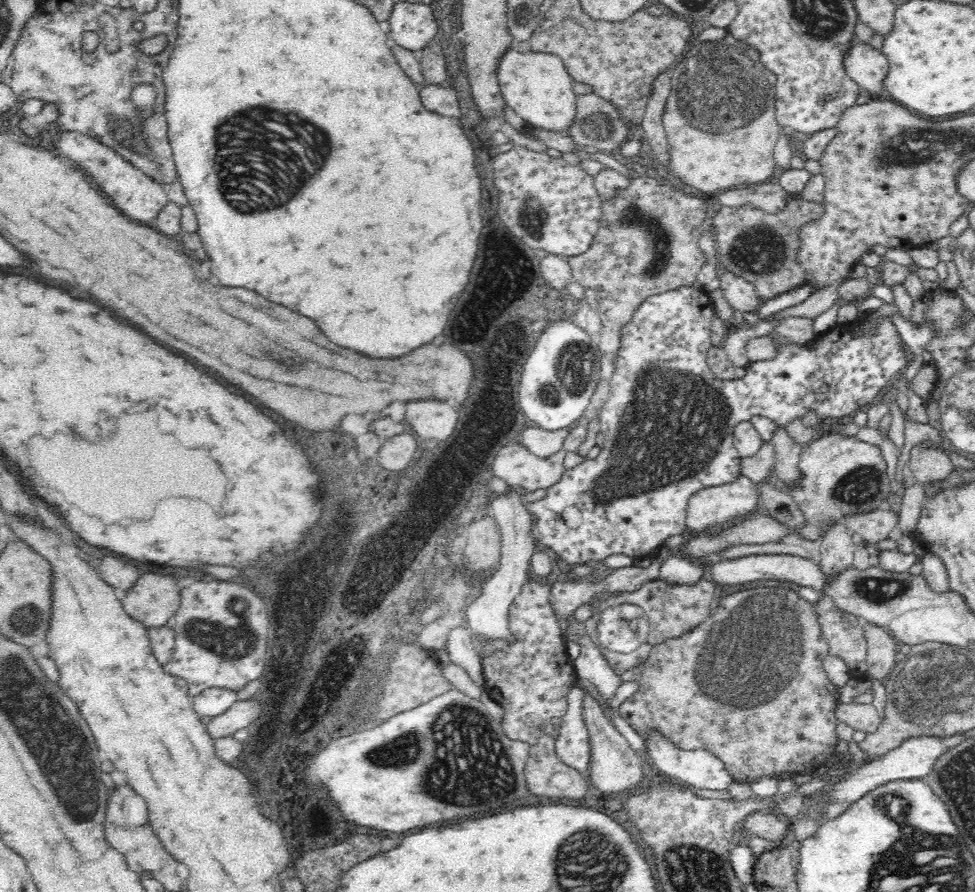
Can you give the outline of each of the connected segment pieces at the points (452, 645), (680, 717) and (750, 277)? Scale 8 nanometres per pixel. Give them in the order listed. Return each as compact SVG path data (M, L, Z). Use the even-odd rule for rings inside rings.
M456 628L448 635L448 641L444 646L448 658L452 663L466 671L470 678L479 686L485 686L481 661L474 651L474 640L472 634L468 631L461 633Z
M720 585L718 586L717 598L724 598L724 600L716 602L711 615L702 620L701 624L697 624L686 634L664 639L651 648L649 658L644 662L644 670L639 679L637 692L618 706L618 712L644 739L650 739L652 735L659 735L682 750L704 749L714 753L726 763L726 768L734 780L742 783L751 783L755 778L761 776L777 777L786 773L804 772L812 774L815 769L824 765L825 760L835 751L835 746L838 744L835 710L840 692L840 687L830 680L823 666L823 658L828 654L829 646L828 639L822 632L815 605L800 599L798 594L789 588L748 588L742 592L740 585L729 586L729 588L732 596L723 595L728 592L722 592Z
M789 193L788 199L778 212L769 213L752 206L721 204L718 213L713 213L710 228L716 246L716 256L721 268L746 279L755 286L763 300L774 298L787 290L798 287L804 280L803 270L794 264L796 236L792 236L801 224L821 214L820 200L804 199L800 193Z

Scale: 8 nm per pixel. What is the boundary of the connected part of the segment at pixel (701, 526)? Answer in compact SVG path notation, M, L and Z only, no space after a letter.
M742 474L728 483L701 488L688 499L686 513L687 537L696 537L705 533L728 529L730 526L744 521L746 516L755 513L758 502L757 486Z

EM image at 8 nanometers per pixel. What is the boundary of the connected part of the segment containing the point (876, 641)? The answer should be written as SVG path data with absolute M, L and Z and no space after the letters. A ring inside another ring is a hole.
M866 623L863 626L866 639L866 664L868 676L882 680L896 666L896 638L881 626Z

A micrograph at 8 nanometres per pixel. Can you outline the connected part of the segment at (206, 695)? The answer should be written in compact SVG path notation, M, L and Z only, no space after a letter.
M207 688L200 694L191 695L190 699L194 712L200 717L218 716L238 700L236 692L229 688Z

